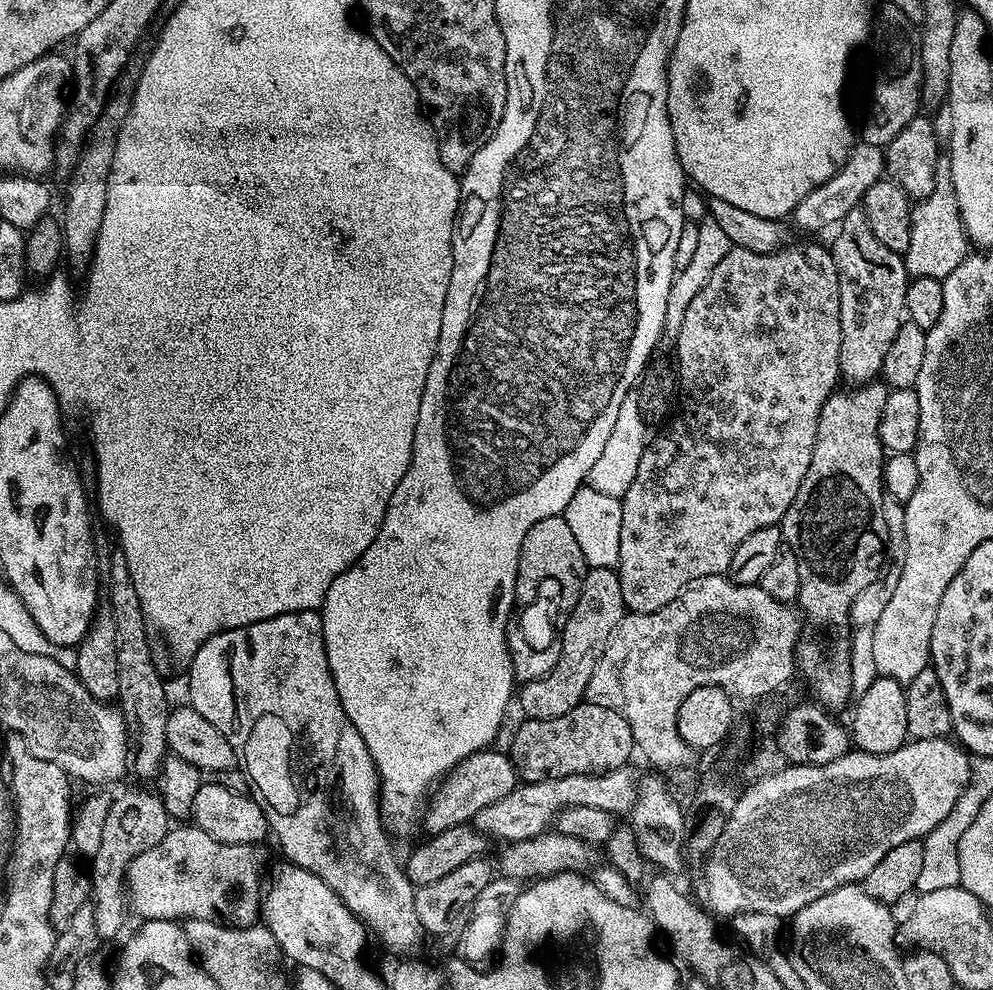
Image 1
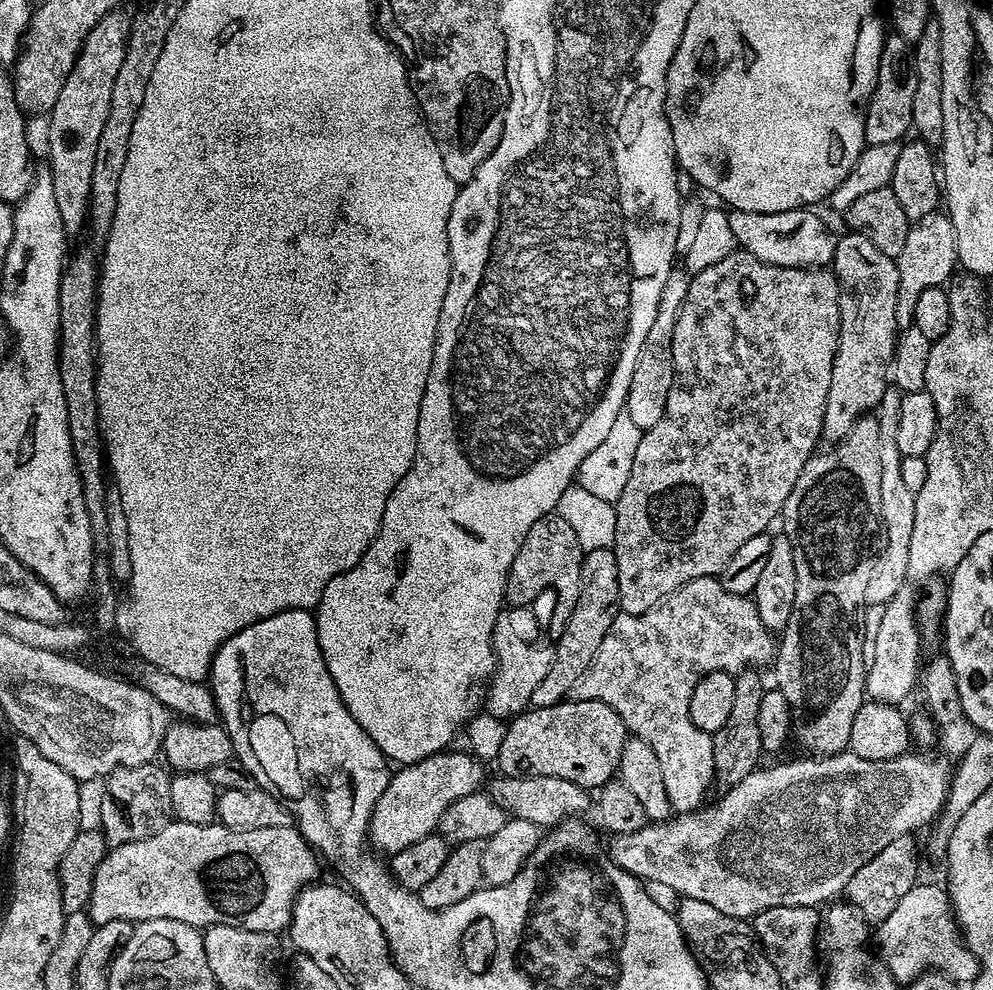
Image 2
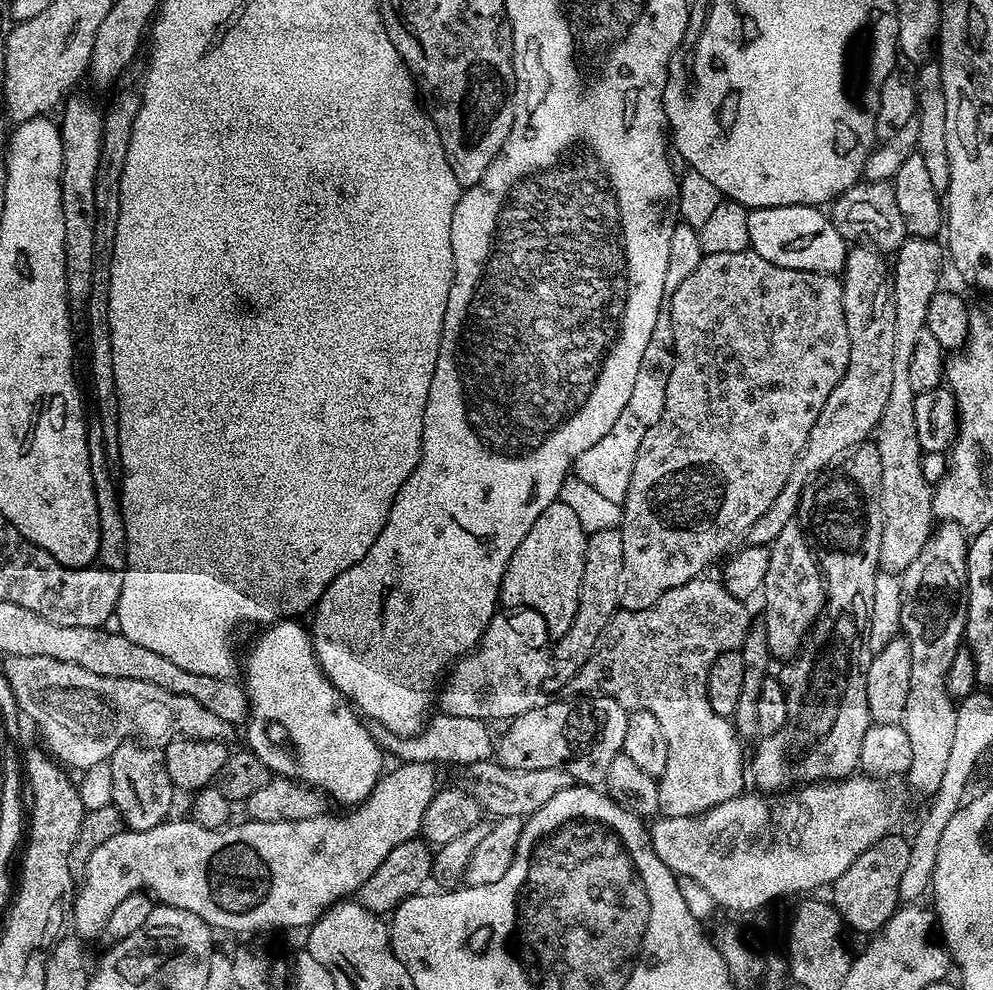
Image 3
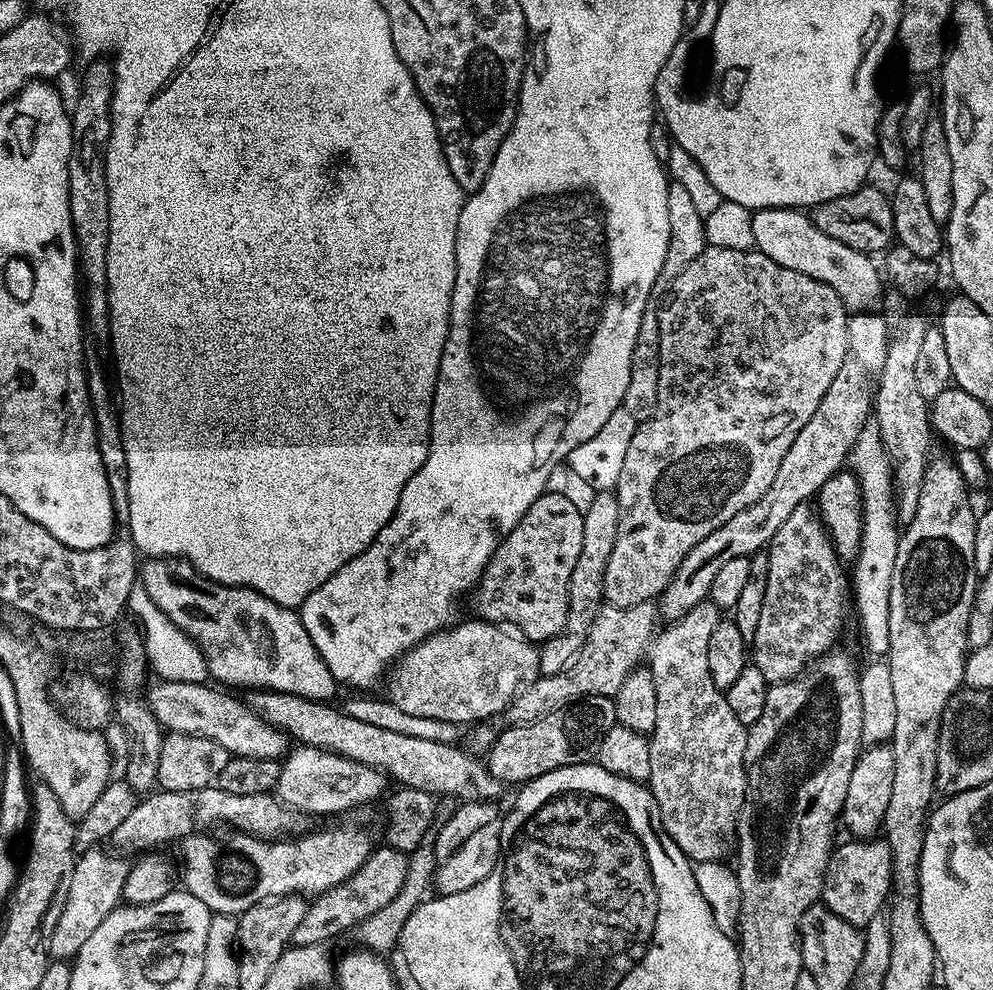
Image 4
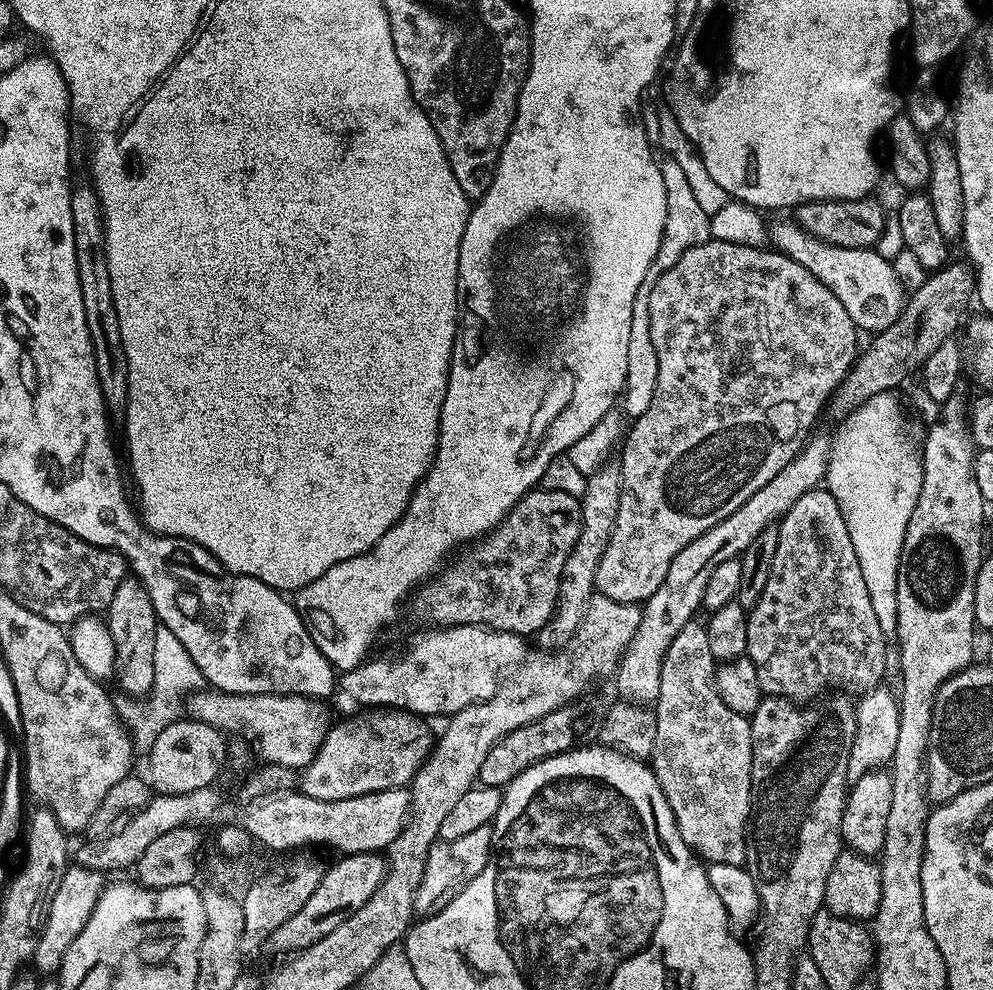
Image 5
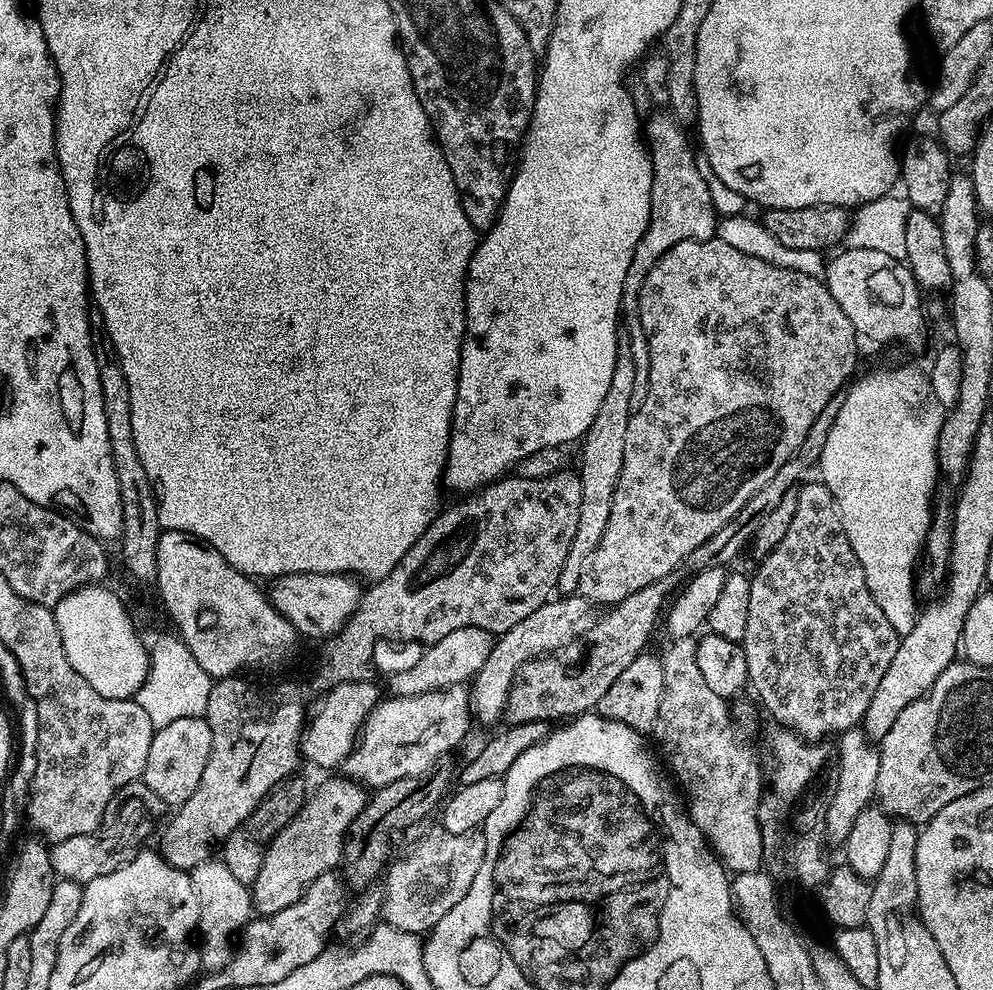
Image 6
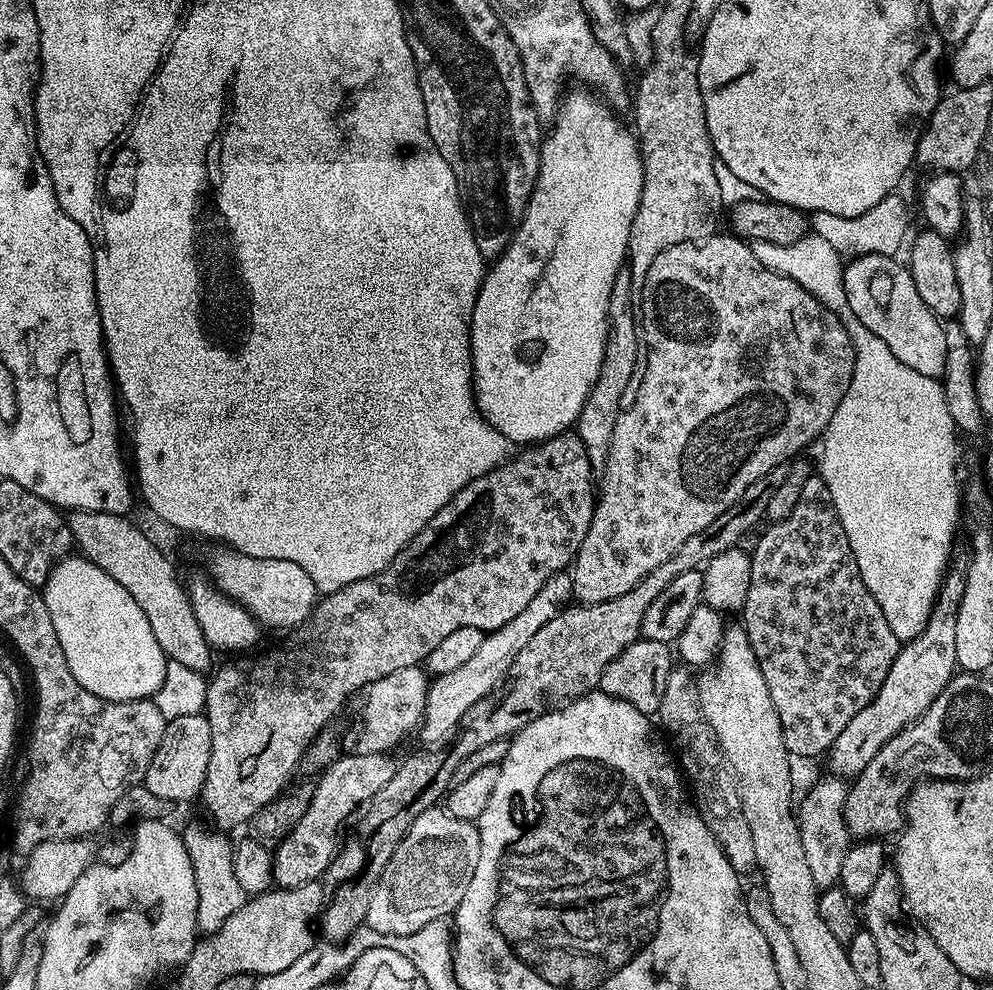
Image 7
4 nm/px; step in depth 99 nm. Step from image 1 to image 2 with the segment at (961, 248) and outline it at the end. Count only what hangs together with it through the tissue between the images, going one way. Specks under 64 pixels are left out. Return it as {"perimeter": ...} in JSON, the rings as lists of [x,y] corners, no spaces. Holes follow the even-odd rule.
{"perimeter":[[[933,214],[928,219],[909,227],[906,246],[902,246],[898,257],[900,286],[898,288],[897,329],[903,330],[913,327],[914,321],[917,319],[916,307],[921,294],[931,288],[947,285],[953,279],[952,271],[957,271],[956,230],[952,225],[950,215],[940,215]]]}

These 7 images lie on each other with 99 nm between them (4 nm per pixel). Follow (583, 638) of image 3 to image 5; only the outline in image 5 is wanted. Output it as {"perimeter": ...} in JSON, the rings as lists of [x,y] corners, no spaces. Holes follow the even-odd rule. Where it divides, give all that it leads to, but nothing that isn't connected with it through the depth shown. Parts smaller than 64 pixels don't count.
{"perimeter":[[[605,462],[585,482],[584,495],[580,501],[580,533],[574,550],[566,558],[566,566],[562,566],[560,575],[560,597],[556,600],[556,610],[552,619],[534,633],[534,640],[544,650],[559,650],[570,637],[576,635],[576,628],[584,617],[584,609],[588,607],[588,599],[594,594],[598,562],[610,542],[610,534],[614,530],[614,522],[618,518],[618,502],[622,490],[622,478],[619,467],[615,463]]]}

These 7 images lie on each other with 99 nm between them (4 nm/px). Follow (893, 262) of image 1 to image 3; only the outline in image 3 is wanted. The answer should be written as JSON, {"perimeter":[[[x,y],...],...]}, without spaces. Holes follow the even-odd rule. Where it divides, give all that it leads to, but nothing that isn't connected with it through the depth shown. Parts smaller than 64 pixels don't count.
{"perimeter":[[[856,246],[848,253],[842,273],[844,313],[850,334],[850,362],[846,374],[840,379],[840,384],[834,386],[830,398],[826,398],[826,406],[822,406],[822,414],[818,414],[818,422],[814,422],[810,438],[790,470],[790,478],[786,478],[778,498],[746,534],[749,545],[771,546],[785,526],[797,519],[800,495],[810,481],[859,448],[880,426],[886,398],[890,398],[890,378],[894,378],[893,277],[889,261],[887,264],[883,259],[887,260],[871,246]]]}

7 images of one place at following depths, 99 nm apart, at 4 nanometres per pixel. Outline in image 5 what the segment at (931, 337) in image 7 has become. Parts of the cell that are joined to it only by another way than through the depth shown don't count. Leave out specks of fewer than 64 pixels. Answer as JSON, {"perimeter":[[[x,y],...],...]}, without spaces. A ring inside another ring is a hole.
{"perimeter":[[[794,222],[780,224],[770,232],[775,247],[794,262],[806,266],[818,282],[822,282],[835,294],[838,302],[846,306],[846,314],[855,322],[857,329],[875,334],[886,330],[900,316],[906,303],[906,291],[900,285],[900,276],[895,272],[893,261],[880,257],[872,248],[839,248],[823,244],[818,238],[797,227]]]}

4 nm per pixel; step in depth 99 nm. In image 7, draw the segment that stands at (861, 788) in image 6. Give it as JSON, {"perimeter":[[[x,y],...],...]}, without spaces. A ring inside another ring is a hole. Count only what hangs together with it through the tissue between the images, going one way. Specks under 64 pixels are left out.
{"perimeter":[[[827,774],[808,792],[808,797],[798,804],[798,823],[802,850],[810,866],[810,875],[817,889],[823,890],[840,883],[842,858],[850,846],[848,827],[844,821],[844,807],[850,787],[849,781],[839,774]]]}

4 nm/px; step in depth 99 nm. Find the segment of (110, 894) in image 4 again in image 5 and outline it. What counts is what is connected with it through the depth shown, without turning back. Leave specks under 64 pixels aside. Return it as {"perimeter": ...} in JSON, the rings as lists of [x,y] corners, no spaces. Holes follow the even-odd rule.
{"perimeter":[[[69,866],[64,871],[64,877],[58,885],[58,890],[54,890],[54,902],[50,902],[48,917],[43,928],[40,929],[38,946],[32,955],[31,963],[37,973],[59,973],[66,950],[70,950],[70,942],[74,942],[74,938],[78,938],[78,934],[82,934],[82,926],[86,926],[86,922],[90,920],[90,914],[94,912],[94,906],[105,887],[106,876],[103,872],[95,872],[79,866]]]}

